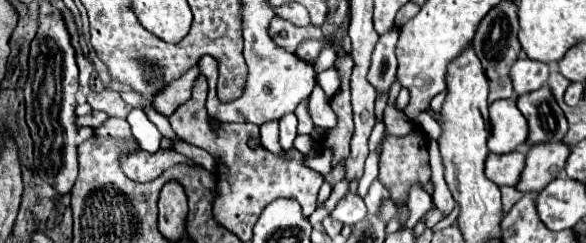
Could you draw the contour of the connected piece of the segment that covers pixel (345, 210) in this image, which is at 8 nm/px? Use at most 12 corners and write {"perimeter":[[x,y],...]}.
{"perimeter":[[354,188],[344,196],[332,220],[354,226],[366,218],[366,204]]}

